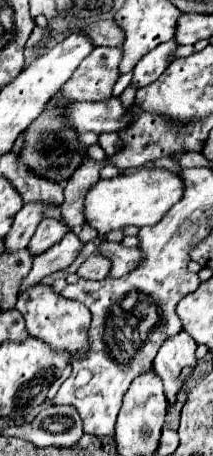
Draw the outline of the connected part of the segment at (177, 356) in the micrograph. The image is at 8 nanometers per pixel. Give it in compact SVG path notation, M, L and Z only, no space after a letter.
M183 330L181 334L165 340L161 350L157 352L157 358L153 362L153 370L165 384L165 398L167 398L169 406L175 402L177 392L187 382L185 378L181 378L183 368L195 370L195 366L197 366L195 350L197 350L197 344Z

